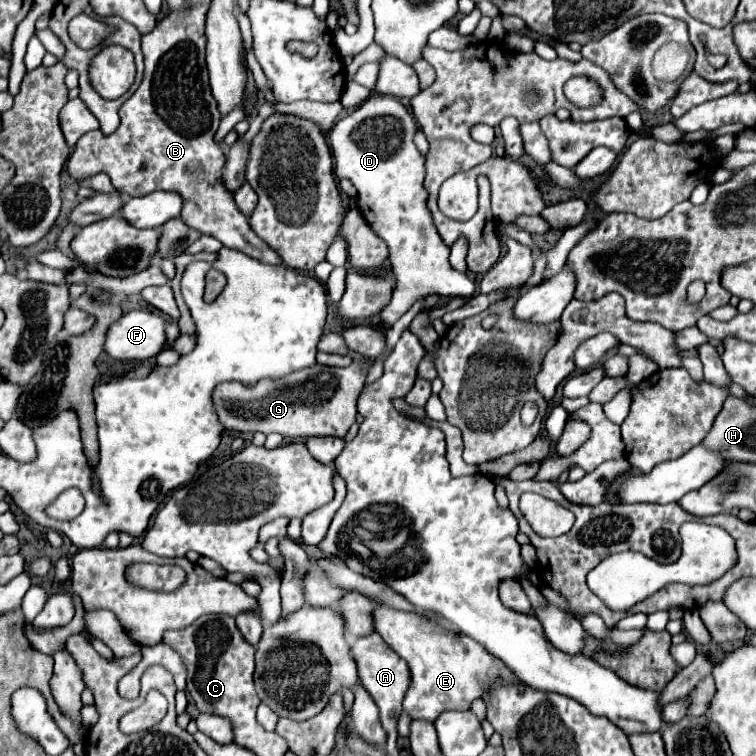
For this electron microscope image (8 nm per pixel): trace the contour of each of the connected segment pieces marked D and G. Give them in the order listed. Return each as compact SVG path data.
M372 93L358 109L342 117L328 135L328 143L332 149L334 157L334 173L338 179L348 177L354 187L358 189L358 209L368 221L370 229L386 241L388 251L390 251L390 263L392 263L392 273L394 273L394 291L392 291L392 301L380 311L380 319L384 325L392 327L420 297L428 293L436 293L442 297L462 297L470 299L474 295L474 281L466 277L466 273L458 273L450 267L448 255L450 249L442 243L430 211L426 207L428 193L422 185L424 181L424 155L416 149L412 137L418 131L414 117L408 113L408 109L390 95L378 95Z
M364 357L364 363L354 361L348 367L326 367L316 363L304 371L294 371L292 375L284 375L284 379L260 379L256 385L246 385L240 381L224 381L212 393L214 411L218 421L228 431L242 433L280 433L286 437L344 437L350 425L356 421L356 399L366 383L366 375L372 367L374 359Z

